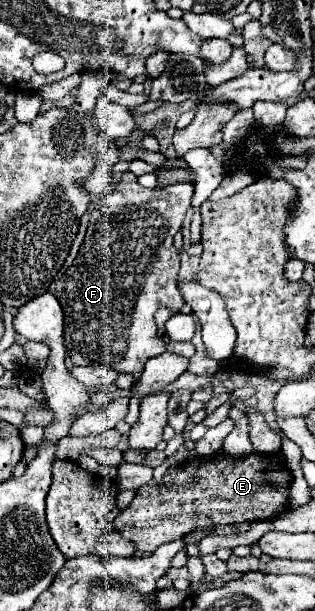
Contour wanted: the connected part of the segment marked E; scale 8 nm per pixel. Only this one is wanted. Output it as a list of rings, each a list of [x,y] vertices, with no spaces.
[[[218,452],[178,466],[164,476],[162,482],[152,480],[144,484],[130,506],[118,514],[114,526],[118,526],[122,536],[134,540],[140,552],[152,554],[158,546],[178,540],[198,528],[280,516],[288,510],[290,482],[290,474],[276,456],[266,460],[266,456],[252,452],[242,458],[230,458]]]

